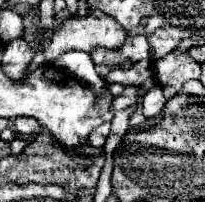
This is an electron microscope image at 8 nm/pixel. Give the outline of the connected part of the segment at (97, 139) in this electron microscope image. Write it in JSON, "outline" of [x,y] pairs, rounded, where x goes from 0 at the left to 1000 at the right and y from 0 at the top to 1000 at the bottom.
{"outline":[[[493,614],[493,624],[473,624],[444,663],[434,663],[434,713],[454,723],[454,733],[502,733],[512,723],[512,703],[522,703],[522,673],[532,673],[532,644],[541,644],[541,624],[532,614]]]}

